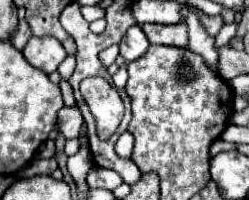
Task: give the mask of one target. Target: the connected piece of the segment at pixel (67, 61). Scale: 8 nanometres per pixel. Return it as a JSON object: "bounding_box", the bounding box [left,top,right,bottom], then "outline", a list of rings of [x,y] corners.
{"bounding_box":[57,55,76,80],"outline":[[[67,55],[63,62],[59,65],[57,71],[60,73],[61,77],[65,80],[69,80],[72,76],[73,71],[76,66],[75,56]]]}

